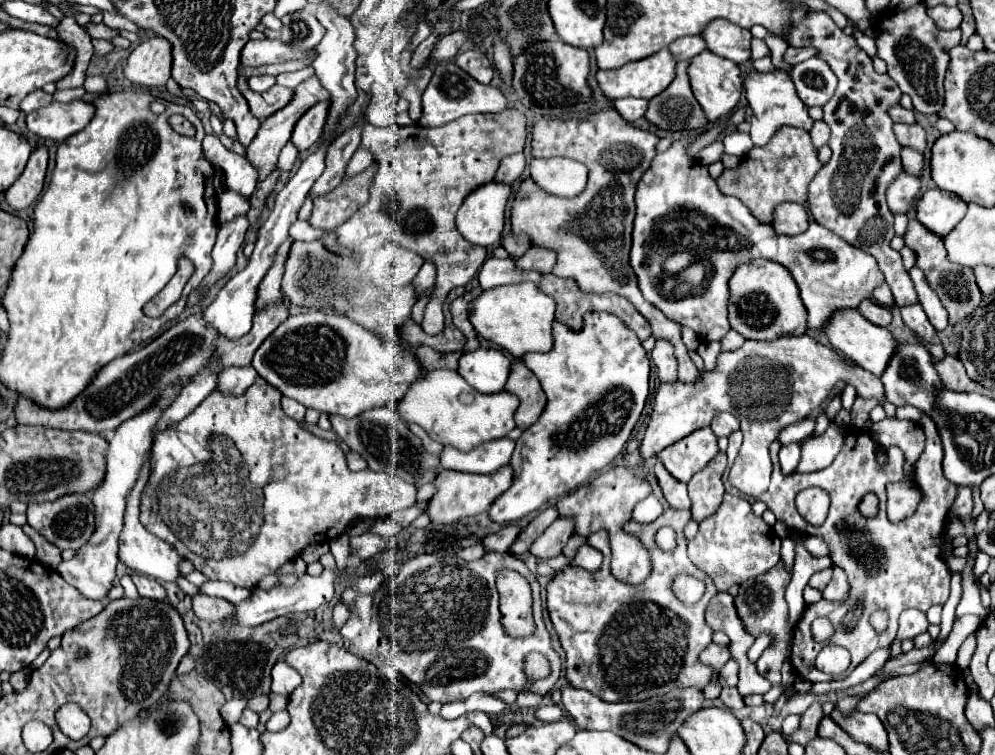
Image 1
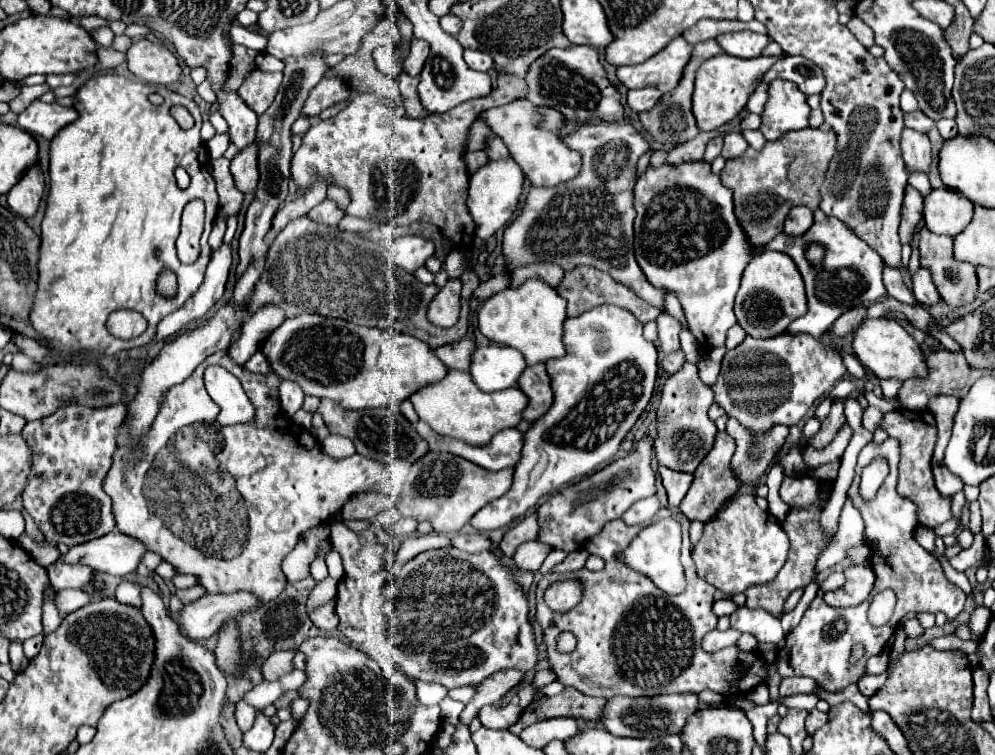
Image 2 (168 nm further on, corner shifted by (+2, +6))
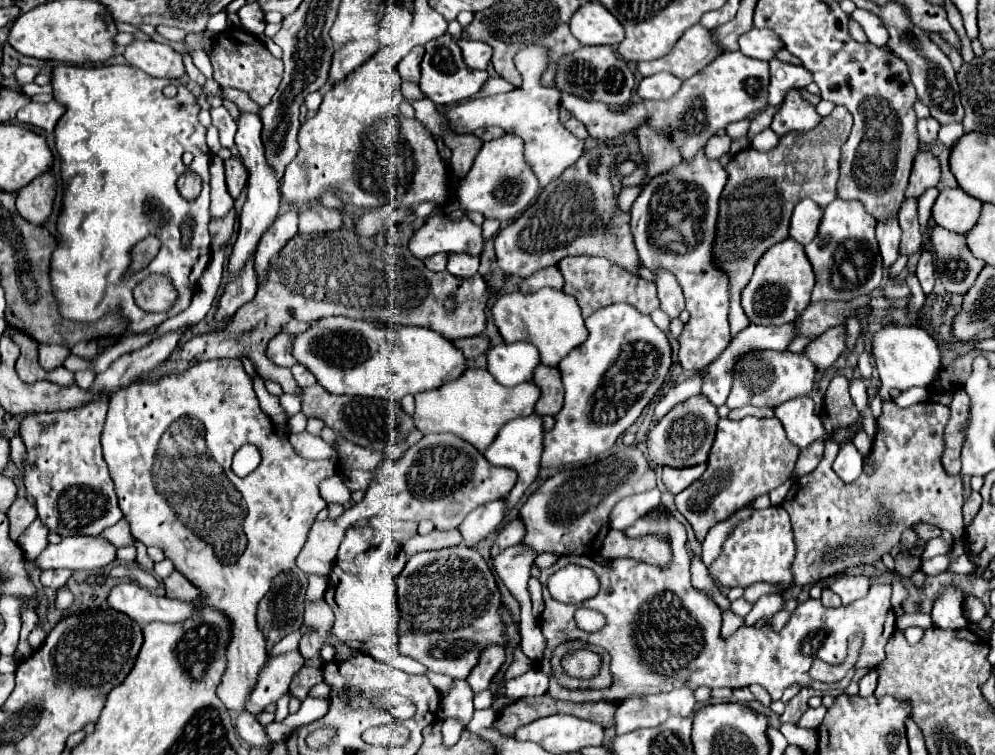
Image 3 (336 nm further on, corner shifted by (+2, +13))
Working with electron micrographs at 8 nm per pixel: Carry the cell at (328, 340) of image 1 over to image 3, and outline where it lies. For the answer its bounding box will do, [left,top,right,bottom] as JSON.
[294,316,466,402]

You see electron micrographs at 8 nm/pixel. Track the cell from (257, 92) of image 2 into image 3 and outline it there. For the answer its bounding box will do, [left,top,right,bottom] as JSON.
[206,26,284,106]

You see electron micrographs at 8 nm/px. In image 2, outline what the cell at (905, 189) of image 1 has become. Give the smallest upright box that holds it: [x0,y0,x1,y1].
[898,187,922,243]

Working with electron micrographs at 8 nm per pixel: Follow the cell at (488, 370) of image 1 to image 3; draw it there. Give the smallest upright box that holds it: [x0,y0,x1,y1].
[488,342,540,386]

